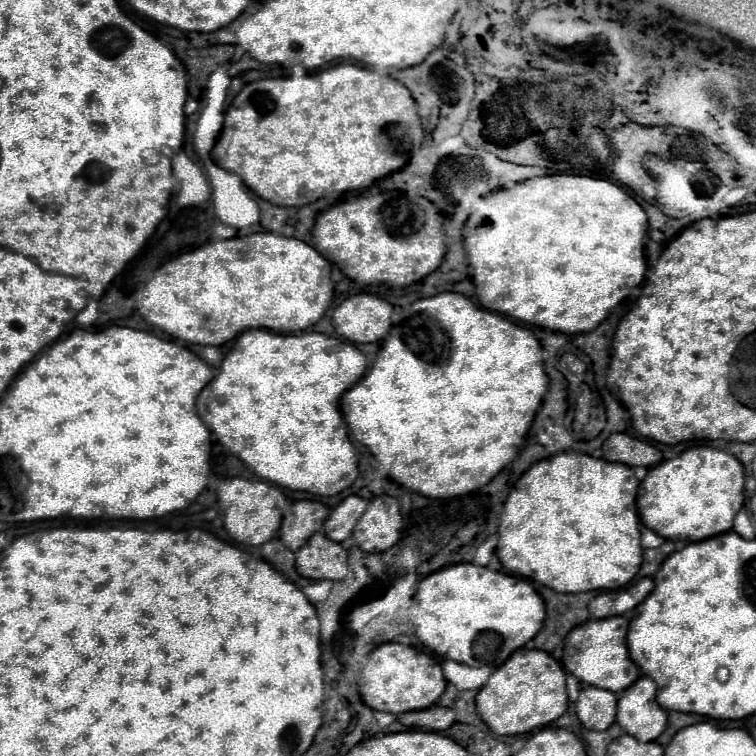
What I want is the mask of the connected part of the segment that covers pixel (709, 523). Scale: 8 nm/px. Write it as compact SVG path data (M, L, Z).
M706 445L694 446L672 459L655 465L649 471L649 475L641 481L641 493L637 497L641 509L641 521L665 539L677 537L677 539L689 539L690 542L699 541L709 535L729 531L733 527L733 519L743 505L743 487L745 487L743 465L733 455Z

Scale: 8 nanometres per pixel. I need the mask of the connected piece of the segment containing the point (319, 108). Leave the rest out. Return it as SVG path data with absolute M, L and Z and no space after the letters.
M335 65L301 77L261 79L249 83L225 111L223 131L213 161L237 173L249 189L273 205L305 205L331 193L370 187L383 175L401 169L423 141L415 101L407 87L355 65Z

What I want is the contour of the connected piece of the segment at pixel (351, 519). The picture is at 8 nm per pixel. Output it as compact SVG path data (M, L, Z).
M349 495L345 497L329 515L329 519L323 525L323 533L333 539L333 541L343 541L347 537L351 537L355 523L359 521L359 517L365 513L367 509L367 501L357 497L357 495Z

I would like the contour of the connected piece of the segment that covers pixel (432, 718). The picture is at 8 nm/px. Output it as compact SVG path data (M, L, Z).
M431 705L423 711L409 711L399 715L399 723L409 729L427 729L427 731L447 731L455 723L455 711L441 705Z

